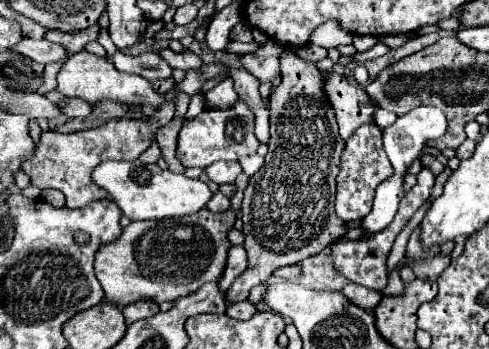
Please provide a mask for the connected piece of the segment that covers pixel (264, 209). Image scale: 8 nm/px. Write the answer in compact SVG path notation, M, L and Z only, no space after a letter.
M282 52L282 82L270 94L270 140L264 166L250 178L244 190L242 222L244 222L244 248L248 252L248 268L232 282L226 292L230 302L246 300L248 292L256 284L264 284L272 272L286 264L296 264L308 256L318 254L334 238L346 232L344 222L334 212L336 176L340 168L342 138L338 136L338 124L330 104L322 96L322 74L314 62L300 60L294 52Z

